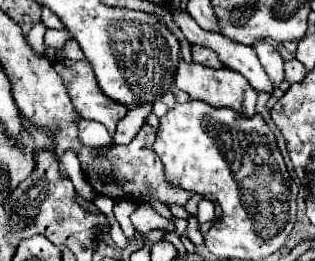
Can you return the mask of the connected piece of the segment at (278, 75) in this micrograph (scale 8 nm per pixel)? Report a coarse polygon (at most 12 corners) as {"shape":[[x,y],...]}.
{"shape":[[268,41],[252,43],[264,71],[280,85],[284,59]]}

